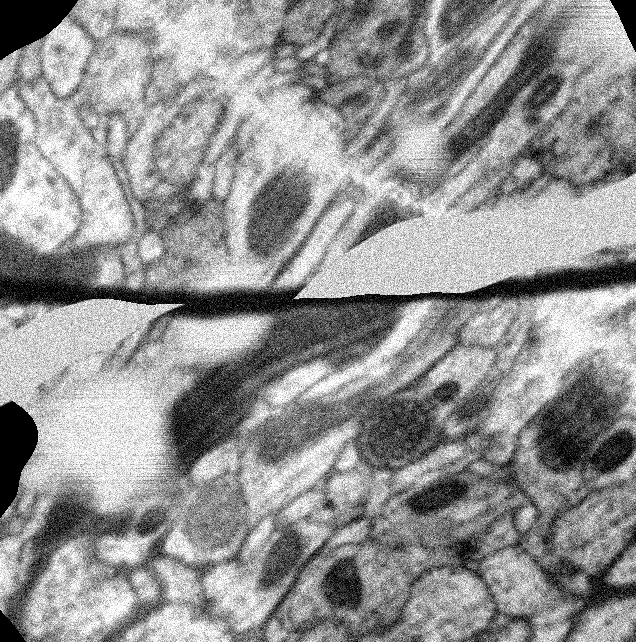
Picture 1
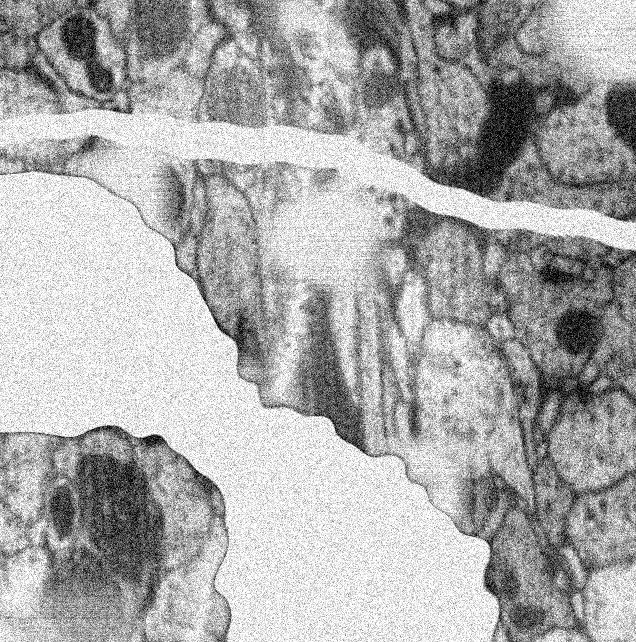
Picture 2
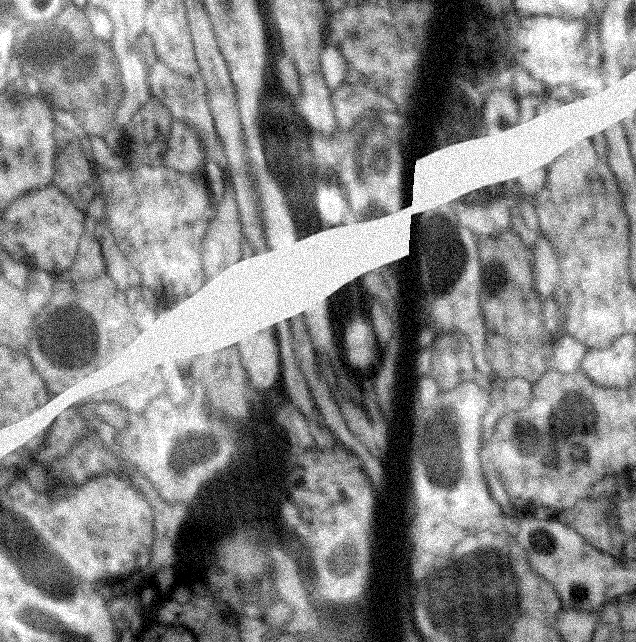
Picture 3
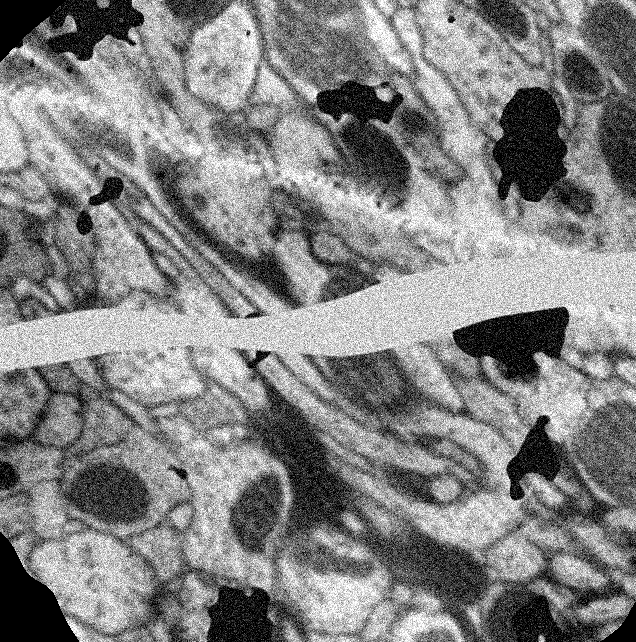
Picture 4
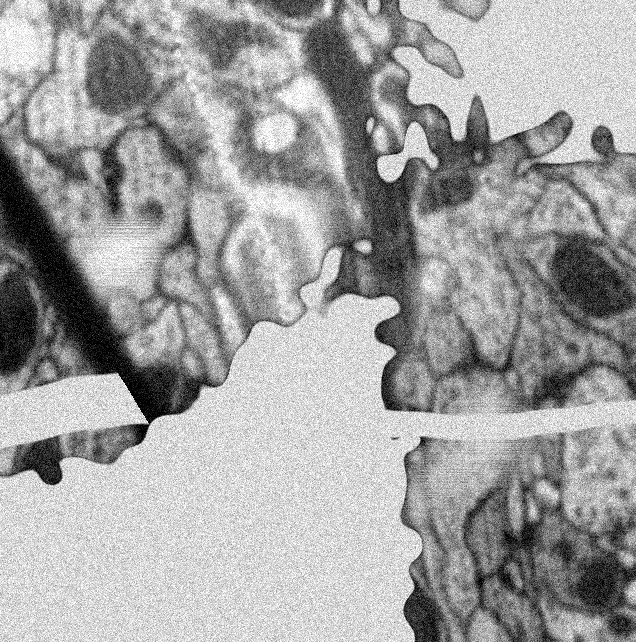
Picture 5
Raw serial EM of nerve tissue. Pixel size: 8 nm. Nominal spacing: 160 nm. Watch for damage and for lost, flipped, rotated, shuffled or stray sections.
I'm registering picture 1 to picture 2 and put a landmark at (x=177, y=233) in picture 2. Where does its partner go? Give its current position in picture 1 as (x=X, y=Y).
(x=316, y=503)

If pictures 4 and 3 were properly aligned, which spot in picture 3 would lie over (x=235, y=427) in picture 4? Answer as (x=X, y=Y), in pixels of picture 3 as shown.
(x=225, y=366)

